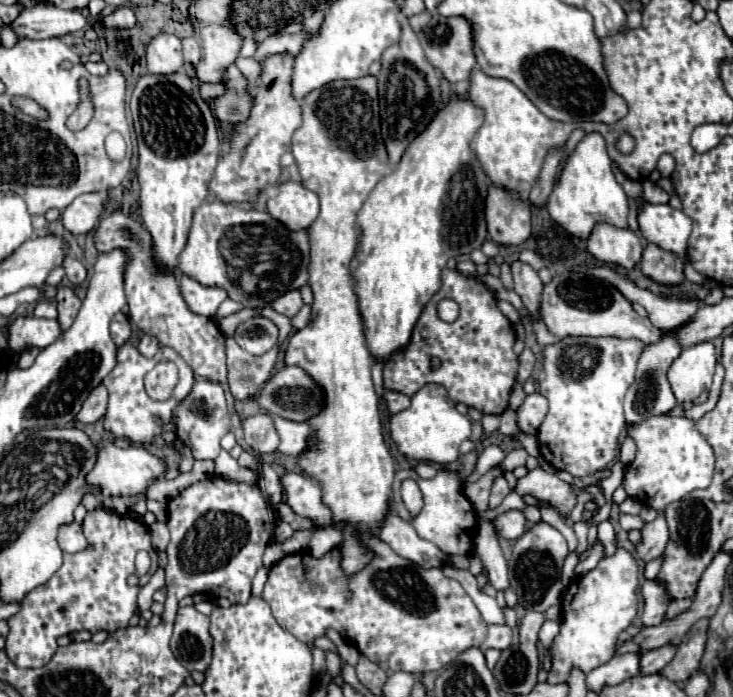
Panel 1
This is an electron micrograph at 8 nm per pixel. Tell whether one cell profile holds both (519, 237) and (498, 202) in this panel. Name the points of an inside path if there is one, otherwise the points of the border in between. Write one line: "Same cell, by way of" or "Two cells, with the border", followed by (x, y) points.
Same cell, by way of (516, 213)

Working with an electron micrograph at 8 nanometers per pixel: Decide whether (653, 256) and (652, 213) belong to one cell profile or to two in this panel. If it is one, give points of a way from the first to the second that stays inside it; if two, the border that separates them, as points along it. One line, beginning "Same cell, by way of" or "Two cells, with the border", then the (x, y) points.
Two cells, with the border (645, 244), (656, 244), (657, 246), (659, 246), (659, 248), (662, 248), (667, 252), (673, 252), (673, 254), (677, 254), (677, 256), (684, 258)

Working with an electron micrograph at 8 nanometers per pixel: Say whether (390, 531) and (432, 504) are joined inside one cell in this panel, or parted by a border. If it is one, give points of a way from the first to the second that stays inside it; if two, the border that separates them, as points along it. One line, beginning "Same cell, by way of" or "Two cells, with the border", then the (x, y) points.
Two cells, with the border (391, 500), (394, 501), (397, 514), (403, 520), (409, 522), (421, 538), (436, 544), (448, 555)

